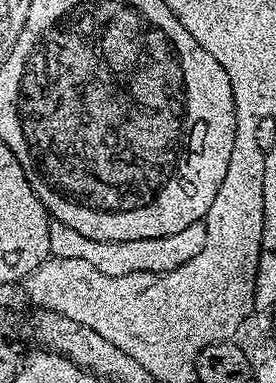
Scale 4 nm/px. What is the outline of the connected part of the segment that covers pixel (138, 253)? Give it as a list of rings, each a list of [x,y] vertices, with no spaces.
[[[50,219],[50,250],[49,255],[54,260],[63,258],[79,258],[95,266],[102,274],[123,275],[139,272],[170,272],[179,266],[190,265],[207,246],[209,237],[208,219],[191,222],[179,234],[167,234],[167,238],[145,238],[131,242],[103,242],[95,238],[83,238],[79,230],[71,230],[67,222]]]

